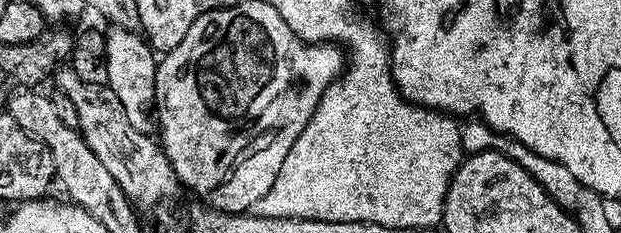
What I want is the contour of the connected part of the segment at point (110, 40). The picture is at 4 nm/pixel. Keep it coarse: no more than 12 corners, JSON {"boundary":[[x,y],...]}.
{"boundary":[[108,29],[107,87],[127,119],[155,128],[158,57],[144,35]]}

